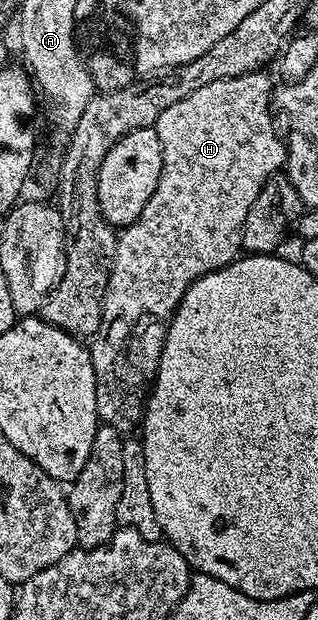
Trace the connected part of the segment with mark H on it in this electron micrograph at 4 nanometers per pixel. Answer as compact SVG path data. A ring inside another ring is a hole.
M260 70L237 78L225 78L221 82L209 82L209 86L201 86L201 90L193 90L193 94L189 94L189 98L181 98L181 102L173 102L173 106L169 106L169 110L165 110L165 114L161 114L161 118L157 118L154 130L157 138L161 138L161 146L163 147L161 178L157 182L157 190L153 190L153 198L149 198L145 210L141 210L141 218L137 218L137 222L133 222L118 233L119 245L109 278L109 286L105 290L101 326L95 331L89 344L93 358L93 374L97 378L97 414L104 424L114 424L120 430L127 430L127 427L138 429L142 425L145 401L159 369L161 350L165 346L165 338L167 337L167 327L171 325L171 319L175 317L175 311L185 294L185 290L189 290L189 286L198 276L204 276L218 268L224 268L226 264L231 264L239 259L243 248L243 227L245 226L245 218L249 214L249 206L253 206L257 194L261 194L261 186L265 186L268 178L276 175L287 163L287 145L280 129L279 132L275 129L275 120L271 117L271 112L273 113L273 83L271 84L267 74L266 71Z

